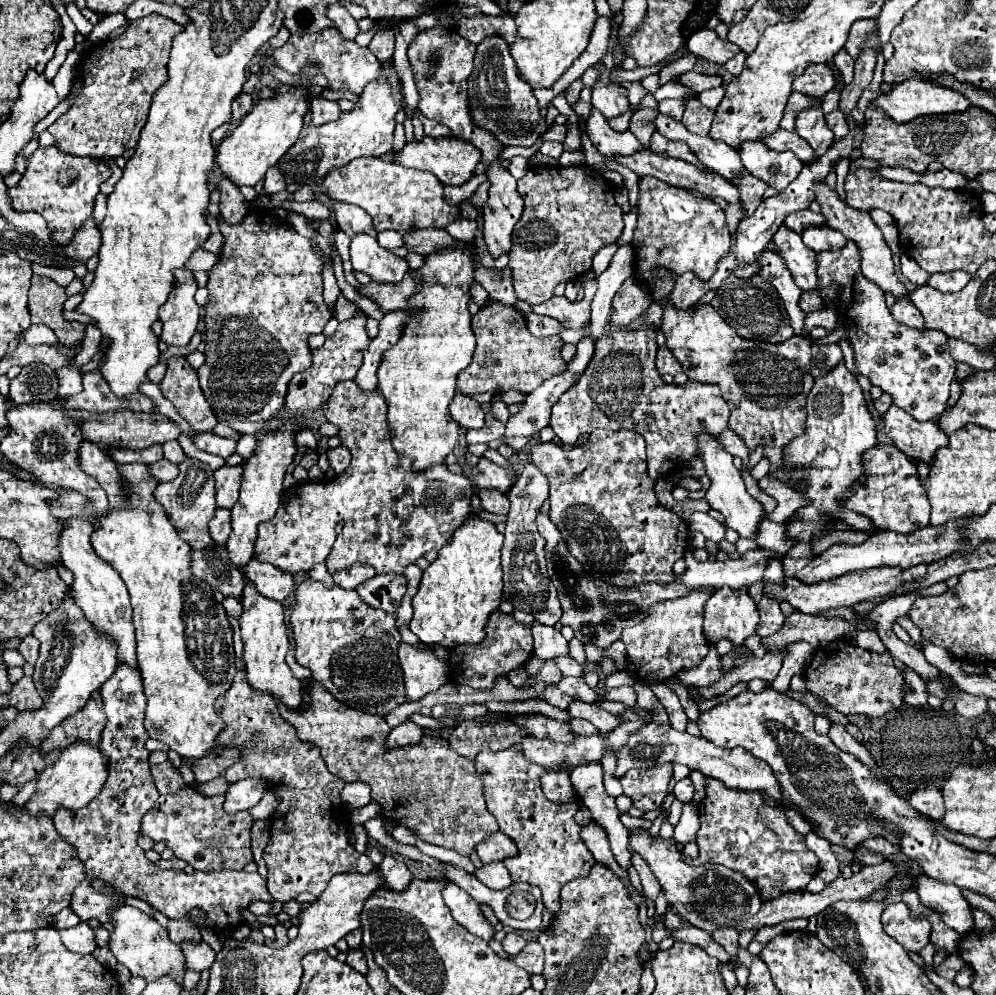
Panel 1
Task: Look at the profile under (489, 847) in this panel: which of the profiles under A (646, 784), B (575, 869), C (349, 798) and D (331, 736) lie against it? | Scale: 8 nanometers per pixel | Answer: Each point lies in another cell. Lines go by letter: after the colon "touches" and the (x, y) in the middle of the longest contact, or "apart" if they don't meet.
A: apart
B: touches (513, 843)
C: apart
D: touches (484, 841)

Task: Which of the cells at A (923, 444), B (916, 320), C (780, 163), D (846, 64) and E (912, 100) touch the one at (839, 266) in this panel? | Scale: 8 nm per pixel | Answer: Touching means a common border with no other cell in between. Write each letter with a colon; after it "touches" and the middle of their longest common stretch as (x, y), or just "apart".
A: touches (911, 416)
B: touches (903, 324)
C: apart
D: apart
E: apart

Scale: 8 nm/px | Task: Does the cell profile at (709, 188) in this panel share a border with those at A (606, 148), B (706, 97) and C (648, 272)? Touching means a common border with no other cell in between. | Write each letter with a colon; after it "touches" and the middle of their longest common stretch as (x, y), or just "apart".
A: touches (630, 154)
B: apart
C: touches (666, 182)

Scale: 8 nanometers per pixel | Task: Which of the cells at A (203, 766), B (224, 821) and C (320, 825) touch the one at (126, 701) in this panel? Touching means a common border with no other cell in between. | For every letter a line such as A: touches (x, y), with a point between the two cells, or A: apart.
A: apart
B: touches (156, 801)
C: touches (268, 891)

